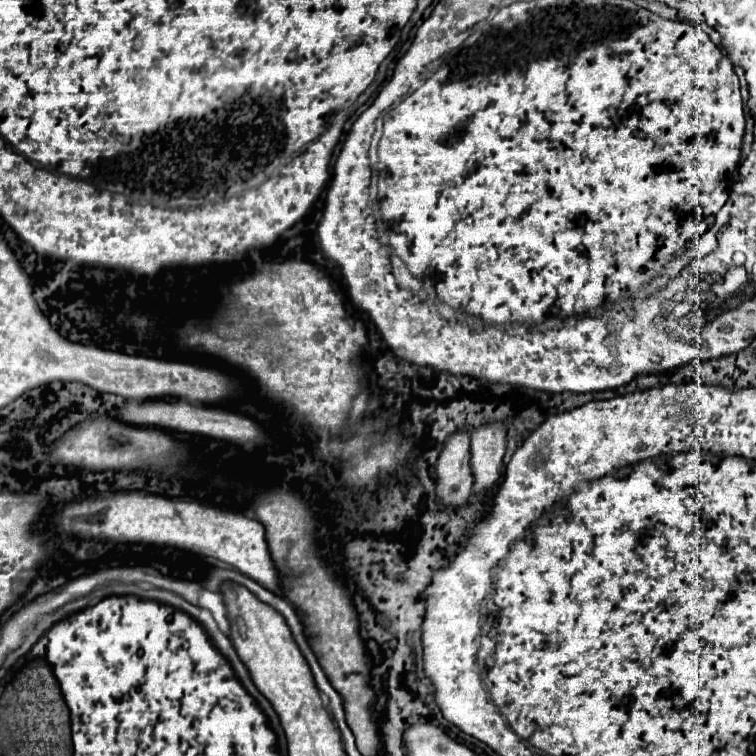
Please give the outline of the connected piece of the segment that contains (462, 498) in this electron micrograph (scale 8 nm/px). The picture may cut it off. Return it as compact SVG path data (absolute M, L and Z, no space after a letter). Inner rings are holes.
M469 430L451 434L437 462L437 498L449 508L467 504L473 488L471 472L471 440Z

